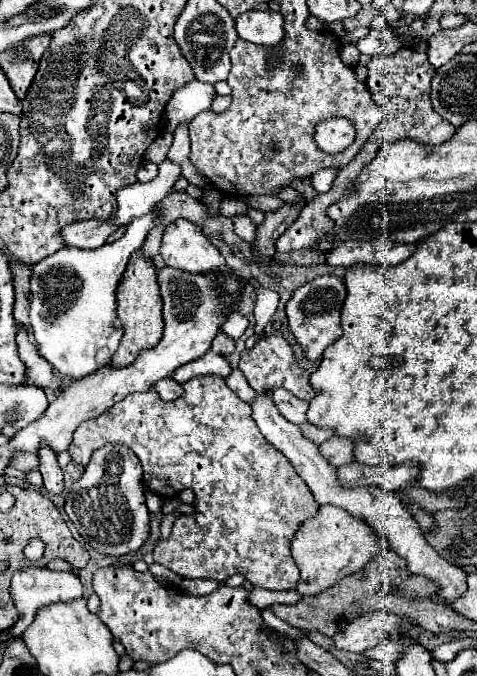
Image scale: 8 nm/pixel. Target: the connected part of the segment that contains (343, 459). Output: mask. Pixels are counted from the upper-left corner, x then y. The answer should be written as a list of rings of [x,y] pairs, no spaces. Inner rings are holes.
[[[332,436],[330,440],[322,442],[318,448],[320,448],[320,454],[322,454],[334,468],[354,462],[354,456],[352,456],[354,444],[352,444],[348,438]]]

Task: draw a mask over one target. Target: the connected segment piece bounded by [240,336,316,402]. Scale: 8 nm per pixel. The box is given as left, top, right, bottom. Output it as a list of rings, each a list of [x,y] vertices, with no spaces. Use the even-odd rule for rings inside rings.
[[[264,336],[262,340],[258,340],[254,344],[254,348],[244,350],[240,356],[240,370],[244,372],[244,376],[248,376],[248,382],[254,390],[258,392],[266,392],[272,386],[284,386],[286,390],[290,390],[294,396],[302,398],[302,400],[312,400],[316,396],[316,392],[310,388],[308,378],[310,374],[304,368],[298,368],[294,354],[288,346],[288,342],[282,336]]]

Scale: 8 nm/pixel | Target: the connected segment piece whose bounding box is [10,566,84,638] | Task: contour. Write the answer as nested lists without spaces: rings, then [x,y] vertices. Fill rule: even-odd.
[[[30,566],[26,570],[18,570],[12,576],[12,584],[10,584],[10,598],[18,610],[18,622],[12,628],[12,634],[20,638],[20,634],[26,630],[26,626],[32,622],[34,614],[38,608],[46,606],[46,604],[54,604],[54,602],[70,602],[74,598],[82,596],[82,582],[76,574],[72,572],[54,572],[48,568],[38,568],[38,566]]]

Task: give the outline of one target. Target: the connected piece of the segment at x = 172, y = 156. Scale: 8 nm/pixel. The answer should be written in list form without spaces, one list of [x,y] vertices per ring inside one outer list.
[[[189,123],[180,124],[176,132],[174,132],[172,148],[170,148],[170,152],[168,152],[168,160],[174,162],[174,164],[178,164],[178,166],[182,168],[182,174],[184,174],[188,180],[192,180],[192,178],[198,176],[198,170],[194,170],[194,164],[190,162],[188,125]]]

